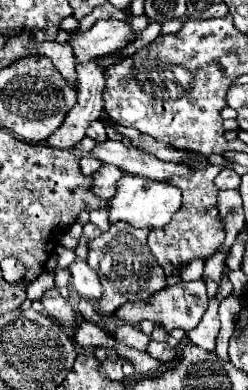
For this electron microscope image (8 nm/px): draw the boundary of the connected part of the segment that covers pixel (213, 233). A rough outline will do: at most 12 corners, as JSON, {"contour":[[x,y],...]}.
{"contour":[[219,166],[175,174],[183,204],[151,230],[153,256],[173,276],[221,248],[225,230],[213,176]]}

